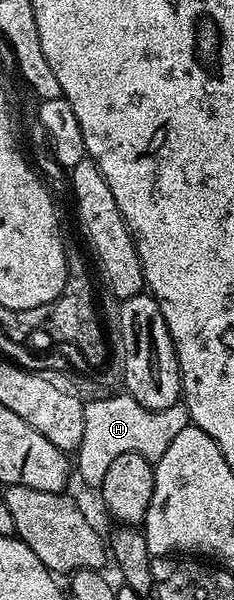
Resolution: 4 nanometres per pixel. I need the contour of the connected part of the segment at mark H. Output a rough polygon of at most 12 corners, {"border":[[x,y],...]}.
{"border":[[126,394],[84,403],[73,464],[102,489],[117,454],[156,461],[189,427],[186,404]]}

